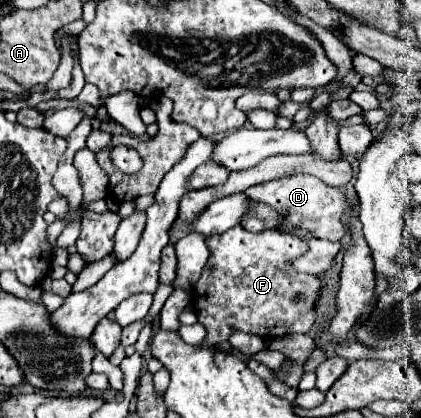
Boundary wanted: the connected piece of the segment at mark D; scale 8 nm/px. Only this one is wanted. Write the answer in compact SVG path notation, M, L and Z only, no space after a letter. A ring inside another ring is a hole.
M291 175L285 179L277 179L273 183L263 183L261 187L251 187L245 191L253 201L267 203L277 209L293 227L301 227L311 231L319 239L341 241L345 237L345 225L341 221L347 211L347 195L343 189L335 189L325 185L321 179L313 175Z

